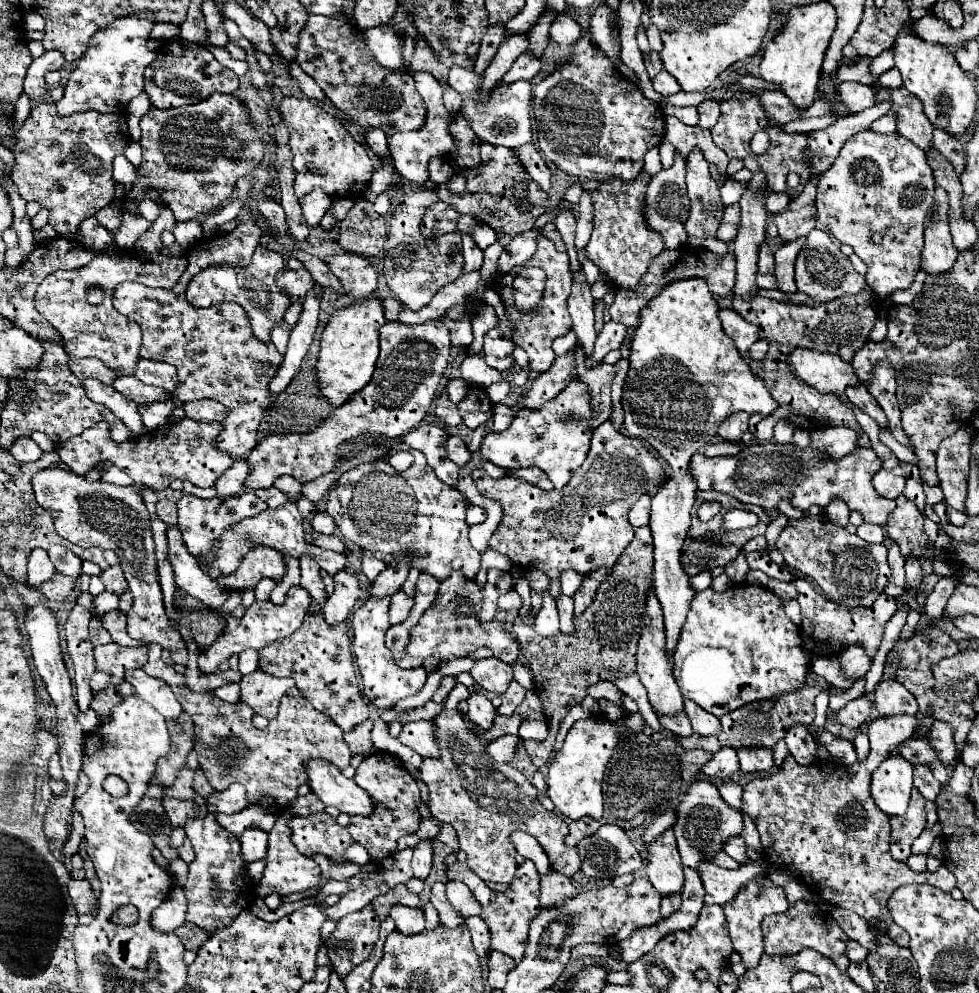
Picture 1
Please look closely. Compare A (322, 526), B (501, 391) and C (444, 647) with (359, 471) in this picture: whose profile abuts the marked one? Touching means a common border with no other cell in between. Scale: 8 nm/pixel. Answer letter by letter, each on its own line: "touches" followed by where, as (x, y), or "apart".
A: touches (332, 518)
B: apart
C: touches (461, 574)

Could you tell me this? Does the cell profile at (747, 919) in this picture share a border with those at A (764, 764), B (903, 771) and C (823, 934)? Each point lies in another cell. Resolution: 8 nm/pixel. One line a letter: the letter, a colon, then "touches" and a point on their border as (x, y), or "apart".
A: apart
B: apart
C: touches (761, 929)

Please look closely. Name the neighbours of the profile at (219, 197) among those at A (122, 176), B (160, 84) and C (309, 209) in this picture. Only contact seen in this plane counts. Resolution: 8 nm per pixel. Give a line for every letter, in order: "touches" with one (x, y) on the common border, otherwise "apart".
A: touches (133, 181)
B: touches (191, 103)
C: apart

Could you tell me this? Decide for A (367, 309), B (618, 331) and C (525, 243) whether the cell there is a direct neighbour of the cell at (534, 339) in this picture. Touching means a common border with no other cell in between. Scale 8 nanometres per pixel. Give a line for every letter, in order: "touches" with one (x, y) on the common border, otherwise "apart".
A: apart
B: apart
C: touches (535, 251)

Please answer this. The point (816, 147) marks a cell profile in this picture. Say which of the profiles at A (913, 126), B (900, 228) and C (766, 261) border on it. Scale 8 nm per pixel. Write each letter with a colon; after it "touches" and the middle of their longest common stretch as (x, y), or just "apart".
A: touches (885, 99)
B: touches (842, 146)
C: apart

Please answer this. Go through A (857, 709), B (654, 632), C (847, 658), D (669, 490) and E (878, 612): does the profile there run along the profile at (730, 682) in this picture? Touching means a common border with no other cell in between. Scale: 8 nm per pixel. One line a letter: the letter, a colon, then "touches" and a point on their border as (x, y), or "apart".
A: apart
B: touches (675, 680)
C: apart
D: touches (682, 626)
E: touches (802, 644)

